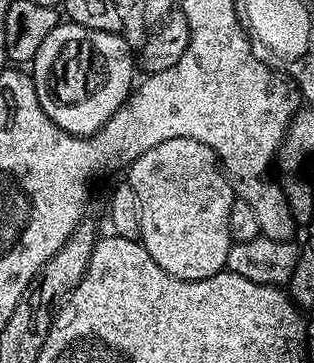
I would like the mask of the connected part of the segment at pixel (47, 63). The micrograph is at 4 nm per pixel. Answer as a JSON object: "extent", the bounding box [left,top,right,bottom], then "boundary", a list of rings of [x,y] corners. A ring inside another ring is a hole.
{"extent":[29,21,137,135],"boundary":[[[60,21],[53,33],[41,41],[29,74],[35,80],[41,109],[45,109],[58,127],[71,135],[91,135],[121,109],[137,76],[133,47],[123,38],[122,34],[97,32],[70,21]]]}

